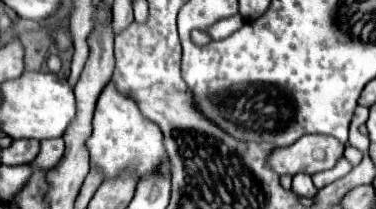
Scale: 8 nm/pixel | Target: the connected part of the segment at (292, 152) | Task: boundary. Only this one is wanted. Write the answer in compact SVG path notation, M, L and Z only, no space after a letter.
M304 135L286 149L276 149L270 155L270 167L278 175L296 175L332 169L344 153L344 145L330 135Z

